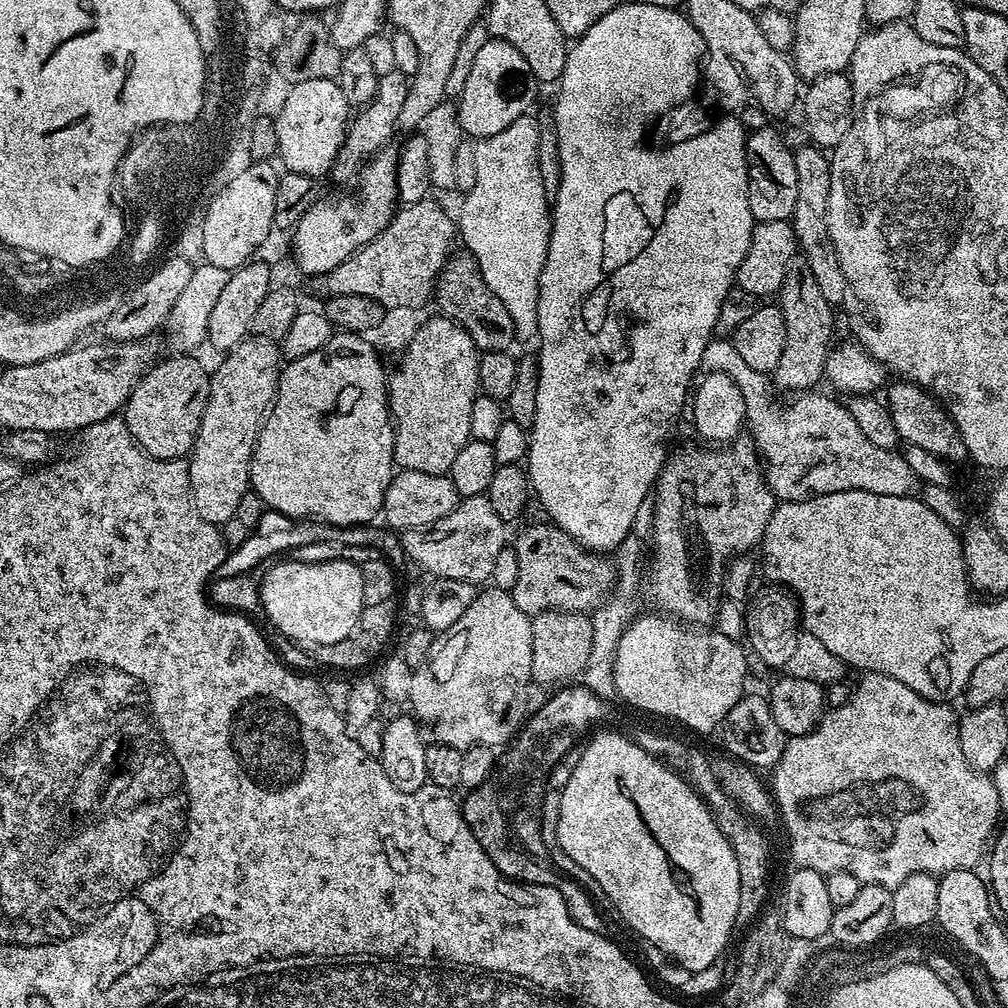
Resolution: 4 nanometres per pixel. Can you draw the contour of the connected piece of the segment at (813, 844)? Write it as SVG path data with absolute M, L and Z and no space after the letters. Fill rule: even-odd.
M865 672L859 677L861 680L854 684L848 695L846 706L838 706L825 711L820 725L810 734L791 737L784 745L782 758L776 767L771 769L770 789L779 819L782 826L788 831L788 848L792 851L795 862L801 868L809 868L815 872L849 872L854 878L860 880L861 885L877 884L889 889L896 888L910 874L919 872L931 872L943 874L959 868L975 869L980 855L985 855L994 833L997 831L996 819L1002 816L1000 811L1000 799L998 790L994 786L991 775L975 772L966 762L962 754L962 742L960 741L960 721L957 713L952 713L947 703L936 704L919 696L910 686L902 686L898 678L890 678L886 674L877 672Z

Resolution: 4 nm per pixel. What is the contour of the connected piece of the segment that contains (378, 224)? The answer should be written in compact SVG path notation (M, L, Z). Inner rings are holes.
M385 146L369 156L360 175L354 181L349 196L337 200L317 199L302 214L295 228L291 229L292 256L308 278L323 276L366 246L382 231L398 211L398 182L396 181L397 149Z

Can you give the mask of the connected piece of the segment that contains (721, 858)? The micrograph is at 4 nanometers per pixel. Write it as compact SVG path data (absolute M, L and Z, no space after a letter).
M597 731L580 748L578 766L574 766L574 774L570 774L570 782L564 784L560 813L556 819L558 842L562 842L562 850L566 850L566 854L570 854L574 862L578 862L578 866L583 866L588 873L594 874L594 882L598 882L601 893L606 900L608 896L609 902L620 911L621 918L637 932L640 940L656 944L658 950L662 950L667 956L678 961L687 972L703 970L715 959L725 955L724 947L732 936L732 927L738 924L740 871L732 843L717 824L713 809L708 807L696 789L686 783L675 770L668 767L657 756L651 756L649 752L642 750L642 746L635 739L627 740L620 732L599 732Z

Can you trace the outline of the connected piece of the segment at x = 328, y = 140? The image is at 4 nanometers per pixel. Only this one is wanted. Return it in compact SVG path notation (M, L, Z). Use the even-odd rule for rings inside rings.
M335 79L310 80L293 83L280 116L275 117L278 130L278 160L289 172L306 174L313 178L331 173L340 148L344 144L344 135L350 119L350 105L342 94Z

